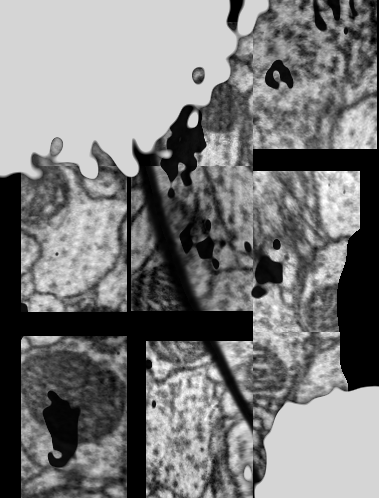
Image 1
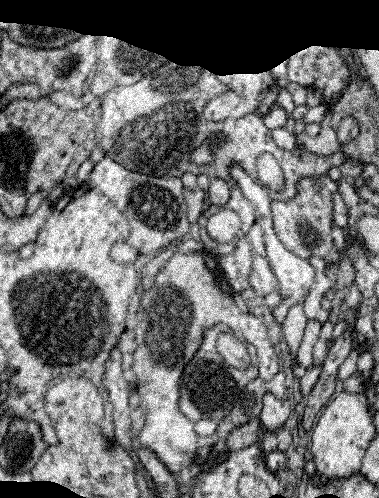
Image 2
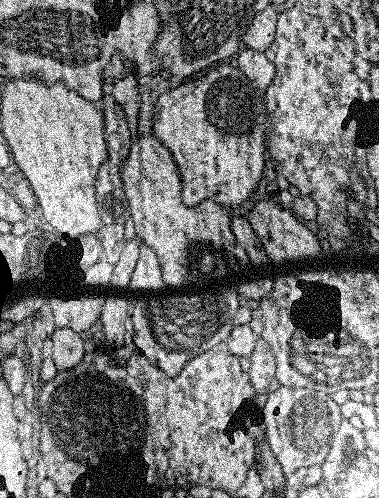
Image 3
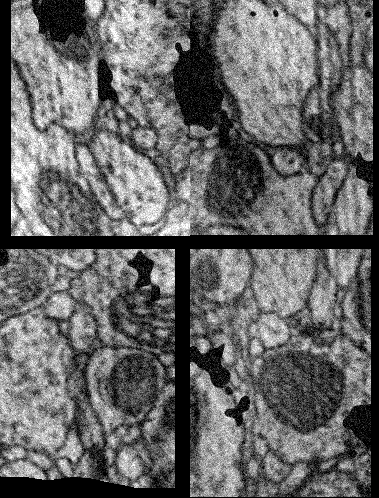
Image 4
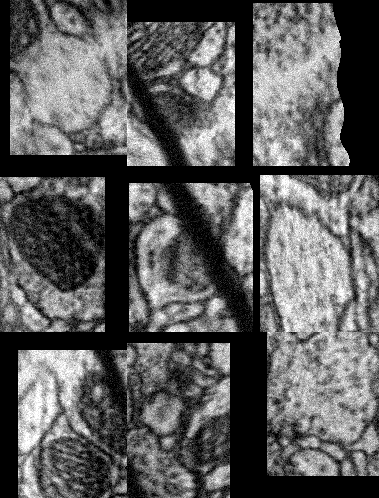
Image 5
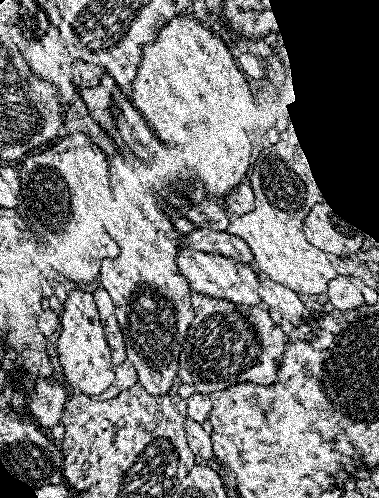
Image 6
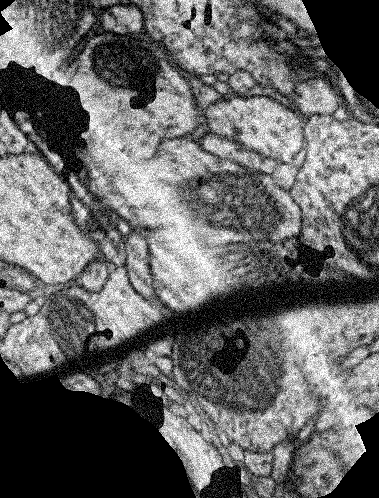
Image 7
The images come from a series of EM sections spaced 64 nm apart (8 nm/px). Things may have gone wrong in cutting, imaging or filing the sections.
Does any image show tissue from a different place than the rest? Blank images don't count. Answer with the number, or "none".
2

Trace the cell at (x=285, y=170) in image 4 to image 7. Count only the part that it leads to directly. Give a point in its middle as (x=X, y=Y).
(x=95, y=276)

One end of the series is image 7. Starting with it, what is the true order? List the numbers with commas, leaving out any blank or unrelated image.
7, 6, 5, 4, 3, 1

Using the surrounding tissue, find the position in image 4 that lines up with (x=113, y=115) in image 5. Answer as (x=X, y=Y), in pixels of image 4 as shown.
(x=321, y=294)

